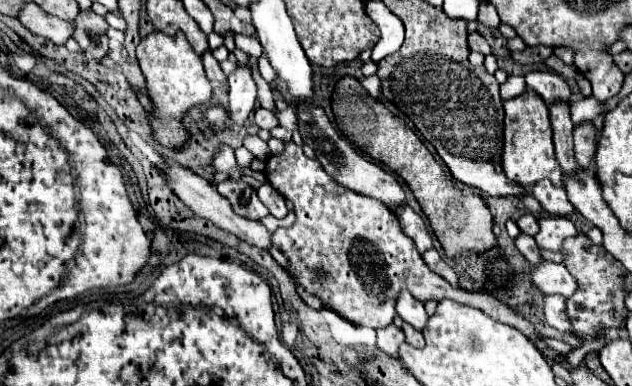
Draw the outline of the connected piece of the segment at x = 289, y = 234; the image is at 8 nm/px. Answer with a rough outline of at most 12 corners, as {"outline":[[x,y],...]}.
{"outline":[[295,142],[267,158],[293,202],[271,244],[355,326],[393,324],[403,290],[533,336],[487,292],[431,272],[395,212],[337,184]]}

